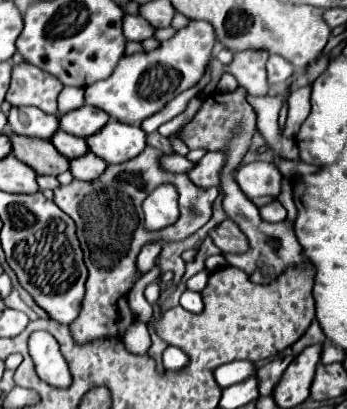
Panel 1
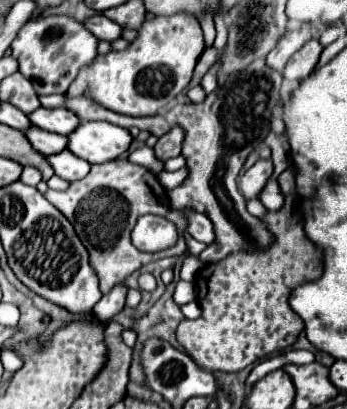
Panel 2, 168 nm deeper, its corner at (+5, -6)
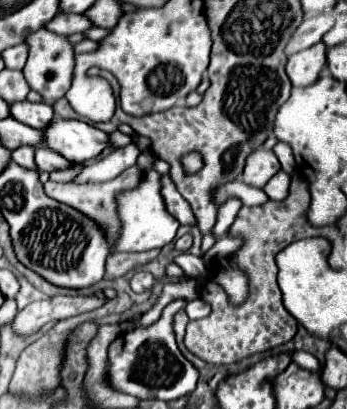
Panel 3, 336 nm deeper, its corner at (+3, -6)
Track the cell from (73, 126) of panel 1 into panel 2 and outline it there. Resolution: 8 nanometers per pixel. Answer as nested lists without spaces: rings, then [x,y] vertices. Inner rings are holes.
[[[39,107],[29,113],[29,121],[35,127],[43,127],[45,131],[59,133],[59,135],[69,135],[73,129],[77,129],[79,119],[71,111],[59,107],[59,109],[45,109]]]

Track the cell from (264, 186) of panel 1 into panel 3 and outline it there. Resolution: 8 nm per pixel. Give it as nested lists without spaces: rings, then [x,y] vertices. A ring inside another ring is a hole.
[[[263,147],[255,149],[245,163],[245,171],[243,171],[243,181],[251,187],[265,187],[265,183],[281,169],[279,159],[275,157],[273,151],[267,151]]]

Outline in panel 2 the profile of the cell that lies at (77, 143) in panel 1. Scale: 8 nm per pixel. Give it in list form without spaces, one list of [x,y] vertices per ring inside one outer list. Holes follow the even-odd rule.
[[[29,127],[25,131],[25,137],[29,139],[31,147],[41,155],[53,155],[53,153],[63,151],[67,147],[67,137],[43,131],[39,127]]]

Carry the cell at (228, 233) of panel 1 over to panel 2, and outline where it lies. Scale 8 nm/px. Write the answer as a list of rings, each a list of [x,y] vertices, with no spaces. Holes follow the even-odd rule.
[[[185,211],[185,219],[187,219],[187,233],[193,239],[197,239],[197,241],[201,241],[205,245],[213,243],[213,239],[215,239],[213,223],[209,221],[207,215],[201,215],[197,211]]]

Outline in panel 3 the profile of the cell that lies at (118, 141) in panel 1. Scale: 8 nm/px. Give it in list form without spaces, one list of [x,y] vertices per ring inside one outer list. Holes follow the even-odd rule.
[[[55,119],[45,129],[45,145],[75,163],[95,159],[107,147],[111,147],[109,135],[105,131],[97,129],[93,123],[75,119]]]

